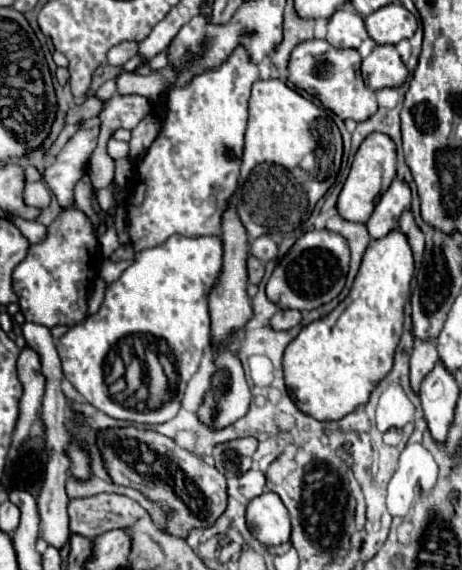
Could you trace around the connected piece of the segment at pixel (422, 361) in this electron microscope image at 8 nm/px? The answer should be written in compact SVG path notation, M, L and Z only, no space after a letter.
M416 339L414 341L414 353L412 353L412 359L410 359L410 383L412 383L416 393L418 393L420 381L430 373L430 369L434 367L436 361L438 361L436 343Z

